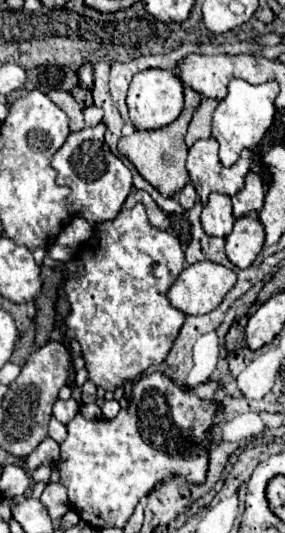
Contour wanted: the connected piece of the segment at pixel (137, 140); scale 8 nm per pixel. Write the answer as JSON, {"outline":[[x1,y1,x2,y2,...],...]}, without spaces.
{"outline":[[186,86,184,88,184,110,172,124,158,128,158,130,136,130,132,136,124,136,118,142,118,152,122,156,126,156,136,166,140,176,146,182,150,182,166,198,180,192,188,182,188,172,186,172,188,148,184,144,184,132,188,130,188,124,192,120,192,112,198,108,200,100,202,100,202,96]]}

